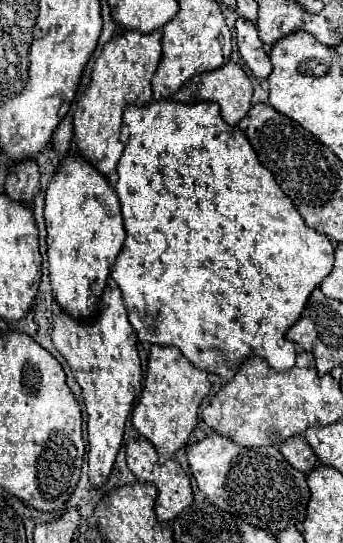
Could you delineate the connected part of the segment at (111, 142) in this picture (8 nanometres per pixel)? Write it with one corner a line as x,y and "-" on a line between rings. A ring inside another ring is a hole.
136,30
118,32
100,52
94,62
94,70
90,76
90,84
80,96
74,110
74,140
76,150
88,158
102,174
110,176
116,170
116,164
122,156
124,144
120,142
120,124
122,112
126,106
148,104
152,100
150,80
158,68
162,48
160,48
160,32
142,34

